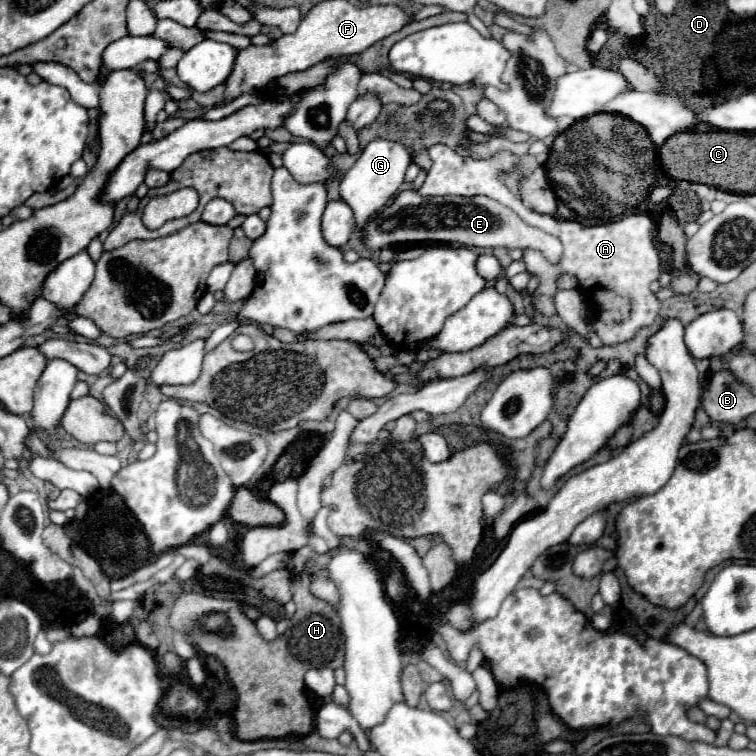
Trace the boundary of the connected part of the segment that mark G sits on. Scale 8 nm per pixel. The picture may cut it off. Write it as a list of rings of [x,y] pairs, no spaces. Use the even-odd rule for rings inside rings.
[[[375,138],[361,150],[355,166],[343,174],[341,186],[339,186],[341,198],[351,206],[351,210],[355,214],[357,228],[363,228],[375,212],[385,208],[385,204],[391,200],[391,196],[405,182],[405,172],[411,162],[413,160],[403,144],[385,140],[385,138]]]

